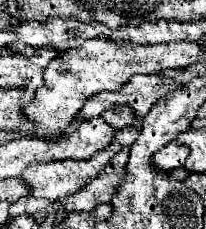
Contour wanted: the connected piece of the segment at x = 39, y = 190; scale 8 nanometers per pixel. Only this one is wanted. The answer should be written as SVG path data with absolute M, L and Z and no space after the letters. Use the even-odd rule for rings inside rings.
M135 119L135 123L131 127L125 127L123 131L115 133L111 143L103 151L95 153L91 159L87 159L87 161L63 161L63 163L49 163L49 165L33 165L33 169L29 169L29 173L25 173L25 177L21 177L21 179L31 187L33 197L43 197L43 199L49 199L49 201L57 201L61 197L69 197L69 195L77 193L79 189L83 189L93 177L97 177L97 173L101 173L101 169L113 159L113 155L119 149L131 147L135 143L135 139L139 137L141 127L143 127L141 121Z

